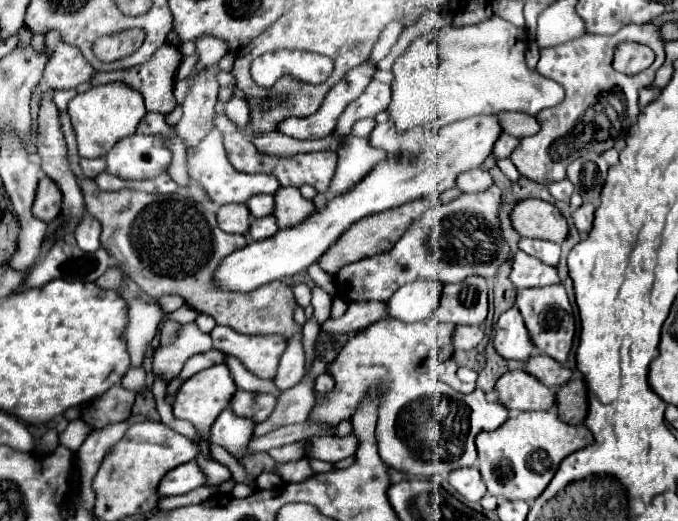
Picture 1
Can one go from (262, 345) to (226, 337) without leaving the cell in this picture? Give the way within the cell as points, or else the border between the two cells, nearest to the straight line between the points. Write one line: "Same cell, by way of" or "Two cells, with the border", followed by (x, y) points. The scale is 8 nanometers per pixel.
Same cell, by way of (245, 346)

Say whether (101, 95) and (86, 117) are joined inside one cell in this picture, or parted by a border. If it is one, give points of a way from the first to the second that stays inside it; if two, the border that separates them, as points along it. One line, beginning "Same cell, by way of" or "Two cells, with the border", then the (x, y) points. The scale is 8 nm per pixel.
Same cell, by way of (93, 107)

